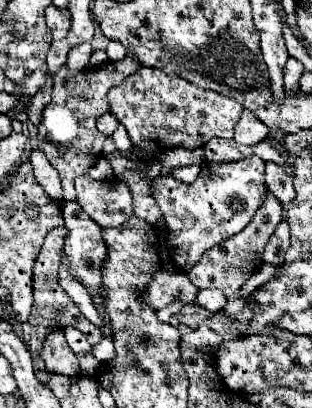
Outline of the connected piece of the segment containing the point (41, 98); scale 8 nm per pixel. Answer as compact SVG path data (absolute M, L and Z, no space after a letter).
M47 76L47 82L45 86L31 98L31 106L29 106L29 120L39 126L39 120L41 120L41 112L43 108L51 102L51 88L53 88L53 80L51 76Z

